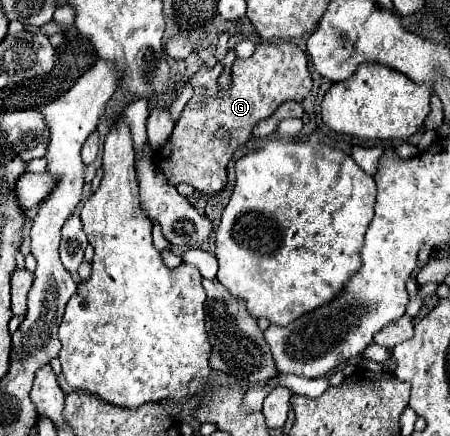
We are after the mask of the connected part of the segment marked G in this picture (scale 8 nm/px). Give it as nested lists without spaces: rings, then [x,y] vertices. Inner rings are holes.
[[[263,41],[249,59],[235,59],[227,89],[219,87],[221,73],[223,65],[217,63],[211,69],[203,65],[191,77],[189,83],[193,87],[193,97],[185,105],[165,149],[161,151],[161,157],[155,157],[155,165],[165,173],[171,185],[189,183],[193,189],[207,195],[219,193],[227,185],[227,163],[233,157],[231,145],[247,143],[253,127],[261,119],[271,117],[283,101],[301,101],[311,91],[307,55],[289,41]],[[221,127],[231,133],[231,145],[215,135]]]

